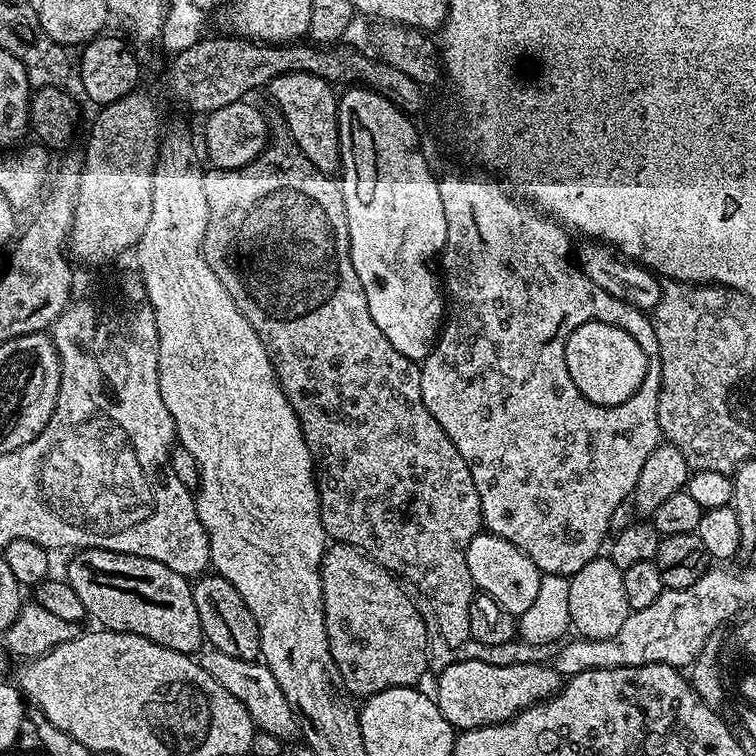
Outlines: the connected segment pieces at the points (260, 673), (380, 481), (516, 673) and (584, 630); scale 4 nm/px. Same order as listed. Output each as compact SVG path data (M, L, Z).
M211 646L205 647L199 653L198 659L206 670L206 674L210 674L210 678L214 678L214 682L218 682L218 686L226 686L226 690L230 690L230 694L234 694L234 698L238 698L238 702L242 702L242 706L246 706L252 723L259 731L274 734L279 740L285 742L291 741L290 738L295 732L297 735L298 717L292 711L290 702L286 702L286 694L282 694L282 686L278 686L278 682L267 664L259 659L243 660L230 657Z
M272 110L272 113L269 111L266 119L268 121L268 127L274 135L271 137L270 143L267 147L265 147L264 151L261 152L260 155L252 161L252 163L248 164L244 168L205 171L204 189L206 190L208 221L206 222L206 238L204 239L204 261L208 263L210 270L214 270L214 274L218 278L218 282L222 282L222 286L226 286L226 294L230 294L234 298L234 302L238 306L238 310L242 314L242 318L246 318L246 322L250 322L250 326L254 326L254 330L258 334L258 338L262 342L262 346L270 358L272 369L276 372L276 380L280 384L281 390L283 390L286 394L286 398L290 402L290 406L294 410L294 414L302 426L302 434L306 438L306 446L310 448L310 454L312 455L314 461L316 489L320 491L320 517L322 518L322 526L324 527L325 533L327 533L333 541L348 544L352 548L357 548L358 551L366 553L371 560L378 562L382 565L382 567L388 569L389 572L407 581L413 589L416 587L417 590L420 591L426 599L428 599L428 604L432 607L432 616L436 619L437 626L440 627L441 638L444 639L450 647L461 647L460 649L463 649L470 640L470 602L472 601L472 597L474 595L474 585L472 579L470 578L470 570L466 566L466 550L470 546L470 542L474 539L474 537L479 536L482 531L480 499L478 498L478 490L474 486L474 478L470 474L470 470L466 466L466 462L462 458L462 454L458 454L458 450L454 446L454 442L450 442L450 438L446 433L444 433L442 426L438 426L438 422L434 419L434 417L432 417L430 410L426 410L426 406L422 402L420 364L415 360L406 358L402 354L398 354L398 350L394 350L394 346L390 346L390 342L386 342L386 334L382 334L382 330L378 330L378 326L374 326L374 318L370 318L370 306L366 302L366 290L362 290L362 282L358 282L358 274L354 274L354 266L352 265L352 259L350 258L350 234L348 233L348 223L346 222L346 206L344 205L342 194L340 193L339 183L337 183L337 181L333 179L329 173L319 172L314 166L314 162L310 162L310 158L306 158L306 154L302 154L302 150L294 142L294 138L288 134L287 127L284 123L284 115L282 115L279 110Z
M460 658L457 664L448 664L440 672L436 680L434 699L438 710L450 722L453 728L481 728L487 724L495 724L516 715L530 704L537 703L547 697L556 695L562 687L562 677L551 663L491 665L490 662L467 660Z
M599 556L582 566L569 577L568 589L570 626L581 639L605 640L622 630L631 608L626 597L623 569L614 565L611 557Z

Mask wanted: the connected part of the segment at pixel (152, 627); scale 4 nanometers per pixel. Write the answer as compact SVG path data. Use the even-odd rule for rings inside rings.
M81 548L68 564L66 579L69 586L82 598L85 613L97 620L109 632L129 632L142 638L150 638L155 644L189 654L201 651L205 643L202 626L199 624L197 607L194 604L193 585L185 577L170 570L162 562L154 562L141 556L127 556L101 548Z

